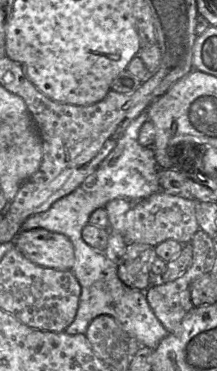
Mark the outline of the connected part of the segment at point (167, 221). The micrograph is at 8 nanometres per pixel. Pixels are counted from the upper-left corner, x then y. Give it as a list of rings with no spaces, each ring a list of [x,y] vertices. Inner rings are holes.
[[[159,190],[149,197],[134,201],[126,213],[124,238],[127,243],[142,243],[153,247],[165,240],[175,240],[183,245],[190,244],[199,229],[195,199],[177,196]]]

